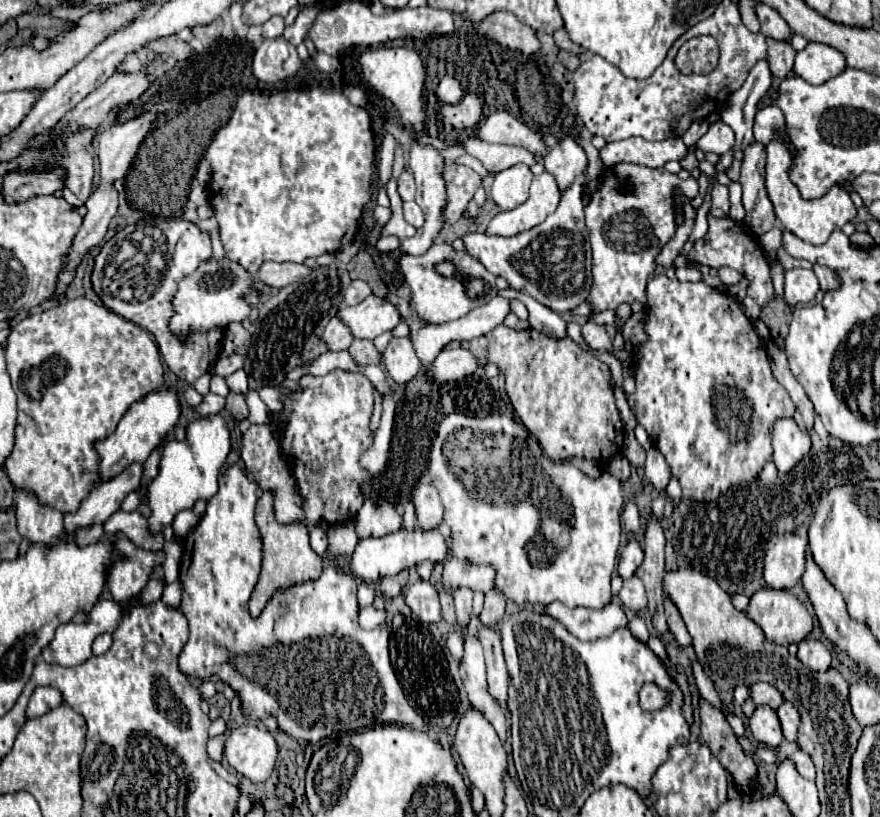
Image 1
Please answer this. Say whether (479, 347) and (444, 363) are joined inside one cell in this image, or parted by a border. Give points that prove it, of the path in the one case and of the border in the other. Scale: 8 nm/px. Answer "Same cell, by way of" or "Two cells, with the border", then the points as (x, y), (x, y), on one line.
Two cells, with the border (466, 345), (468, 349), (472, 352), (472, 354), (474, 354), (476, 359), (479, 360), (481, 369)

